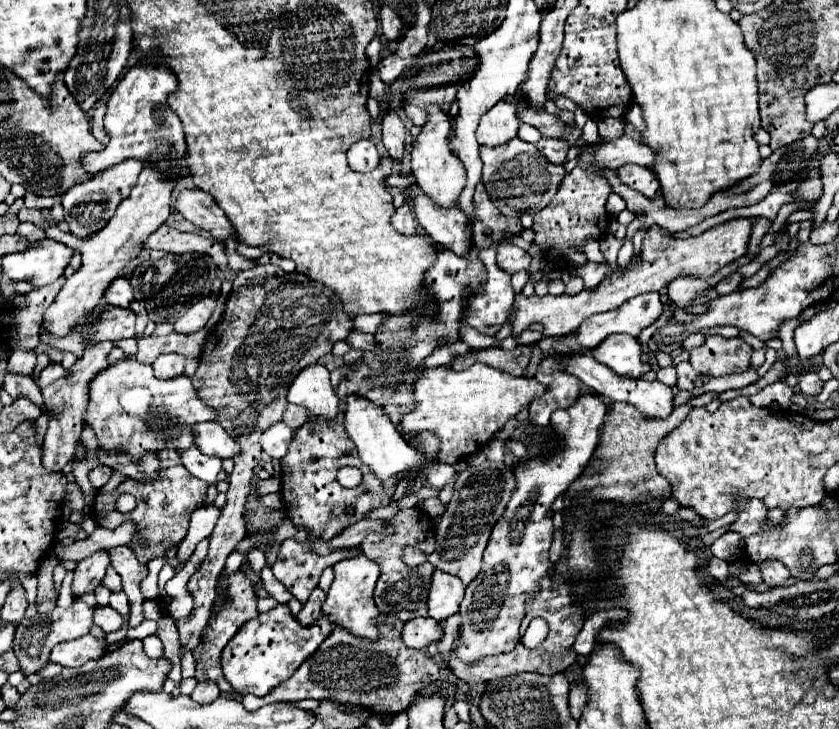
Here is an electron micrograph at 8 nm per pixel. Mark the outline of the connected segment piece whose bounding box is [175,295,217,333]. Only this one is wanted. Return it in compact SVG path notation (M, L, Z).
M207 295L201 297L199 301L195 301L175 323L175 331L177 333L193 333L205 327L205 323L209 321L213 309L217 307L217 297L215 295Z

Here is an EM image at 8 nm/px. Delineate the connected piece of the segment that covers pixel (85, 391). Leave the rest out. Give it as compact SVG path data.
M103 341L103 343L85 343L85 353L83 357L69 369L69 379L57 379L51 385L47 385L41 393L43 393L43 401L45 407L49 411L55 413L55 419L49 423L47 435L45 435L45 443L43 443L43 465L47 469L53 471L61 471L75 455L75 445L79 441L81 429L83 429L83 419L87 415L89 409L89 385L95 379L97 373L101 373L103 369L109 367L107 355L113 349L111 341Z

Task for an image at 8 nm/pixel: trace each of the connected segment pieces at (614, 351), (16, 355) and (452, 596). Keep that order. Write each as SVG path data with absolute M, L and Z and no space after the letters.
M613 335L601 341L593 351L593 357L613 369L617 375L641 379L645 373L651 371L651 365L643 361L641 345L631 335Z
M13 351L9 357L9 365L7 369L13 373L23 373L23 375L31 375L35 369L35 351Z
M437 569L433 573L433 583L429 591L431 591L427 599L429 617L437 621L445 621L447 617L459 611L459 603L463 601L465 595L465 585L461 583L459 577Z

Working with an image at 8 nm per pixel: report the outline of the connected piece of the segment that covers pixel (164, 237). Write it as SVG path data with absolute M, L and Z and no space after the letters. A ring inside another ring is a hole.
M167 223L159 225L157 231L149 235L149 239L143 243L145 249L163 249L163 251L173 251L173 253L187 253L187 251L197 251L197 253L207 253L213 257L219 269L227 271L227 257L225 257L225 247L223 243L215 239L207 239L195 233L181 233Z

